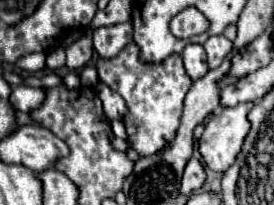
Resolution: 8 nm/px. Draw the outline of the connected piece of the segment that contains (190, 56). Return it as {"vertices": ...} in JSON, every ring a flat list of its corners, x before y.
{"vertices":[[201,44,185,46,181,56,183,56,183,64,185,64,185,70,191,80,199,80,201,76,205,76,205,72,209,72,209,68,205,64,205,50]]}

